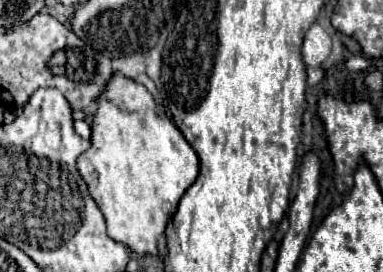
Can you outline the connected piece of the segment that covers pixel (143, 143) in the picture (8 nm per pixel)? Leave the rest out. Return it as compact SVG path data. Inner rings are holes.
M114 72L106 90L98 96L90 142L92 146L80 154L76 166L106 218L108 236L126 244L138 256L166 254L164 228L182 194L198 176L198 156L192 146L166 118L152 94L120 72Z

